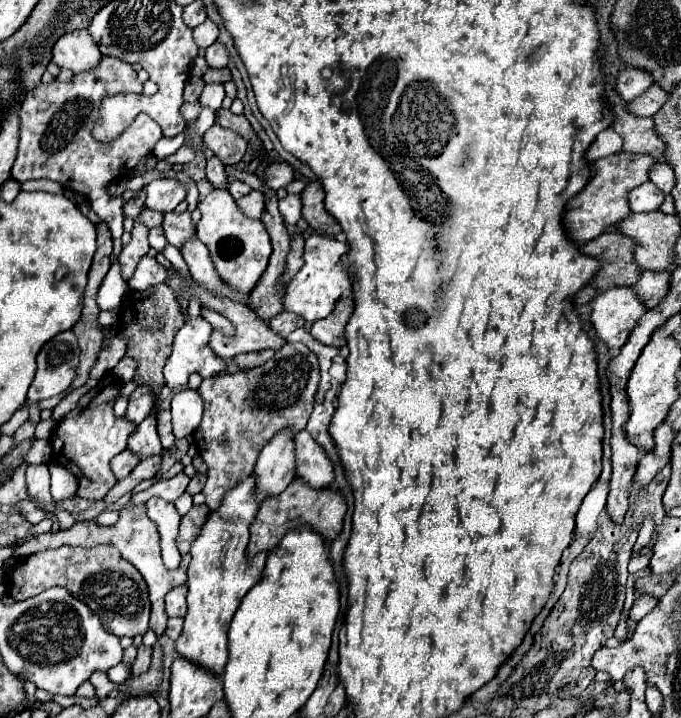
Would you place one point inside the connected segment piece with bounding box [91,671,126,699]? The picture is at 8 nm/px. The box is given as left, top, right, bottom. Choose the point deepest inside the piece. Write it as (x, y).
(103, 686)

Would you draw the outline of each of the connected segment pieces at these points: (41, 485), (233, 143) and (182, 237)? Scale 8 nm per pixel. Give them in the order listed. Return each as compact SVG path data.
M45 463L29 465L29 469L27 469L27 489L29 489L29 495L35 497L41 503L51 503L53 497L51 497L49 485L51 485L49 467Z
M217 123L211 129L207 129L203 137L205 137L207 147L225 165L237 165L243 159L245 151L247 151L247 141L239 133L233 133L231 129L225 129Z
M189 211L163 213L163 231L165 231L165 237L171 245L181 247L189 237L195 235L195 227L191 223L191 213Z

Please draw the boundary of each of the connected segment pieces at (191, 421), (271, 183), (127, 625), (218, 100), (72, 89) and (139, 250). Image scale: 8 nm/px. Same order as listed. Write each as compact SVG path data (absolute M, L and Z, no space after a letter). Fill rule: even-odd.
M195 389L179 391L171 401L173 415L173 435L177 439L189 437L203 417L203 397Z
M269 161L265 165L265 183L269 189L277 191L279 187L287 187L289 181L293 181L295 173L285 161Z
M63 545L59 549L47 549L33 553L25 561L17 561L9 571L5 571L5 585L9 585L9 595L17 601L39 595L53 585L67 587L75 597L91 607L103 619L105 629L117 637L145 635L149 629L149 593L141 573L125 561L115 545L95 545L91 549Z
M217 83L205 85L205 89L203 89L201 97L199 97L199 101L201 101L203 105L207 105L207 107L211 107L211 109L215 109L215 111L221 107L223 99L225 99L225 89L223 89L223 85L217 85Z
M103 55L97 69L89 69L85 73L75 73L69 83L55 79L53 83L37 85L27 93L21 109L21 147L13 165L13 179L51 179L67 189L83 193L89 199L91 209L109 223L113 235L113 259L121 251L121 235L123 235L123 201L111 201L105 187L119 179L121 175L129 175L137 161L151 153L155 143L163 137L161 127L147 115L139 113L139 117L113 141L103 143L93 137L93 125L97 125L101 101L105 97L117 93L143 93L143 85L137 79L137 71L117 59Z
M135 221L131 233L133 233L131 241L123 247L123 251L119 255L119 263L121 263L121 269L123 269L123 279L127 279L127 281L131 279L137 261L149 251L149 228L141 225L139 221Z

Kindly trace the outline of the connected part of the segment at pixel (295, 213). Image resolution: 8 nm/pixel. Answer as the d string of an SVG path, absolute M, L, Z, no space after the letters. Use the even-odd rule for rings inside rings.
M285 195L279 199L279 211L287 225L295 225L301 219L301 197L299 195Z

